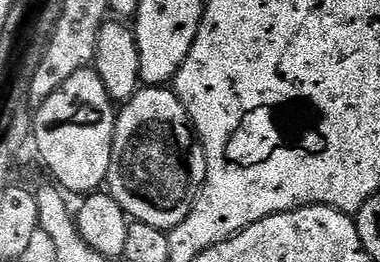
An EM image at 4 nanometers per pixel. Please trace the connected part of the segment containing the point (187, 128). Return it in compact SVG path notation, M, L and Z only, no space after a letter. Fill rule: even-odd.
M169 87L138 88L137 94L130 101L124 102L117 113L107 182L109 196L116 199L126 217L168 231L187 219L191 207L197 201L197 193L205 186L206 175L205 152L176 92Z

